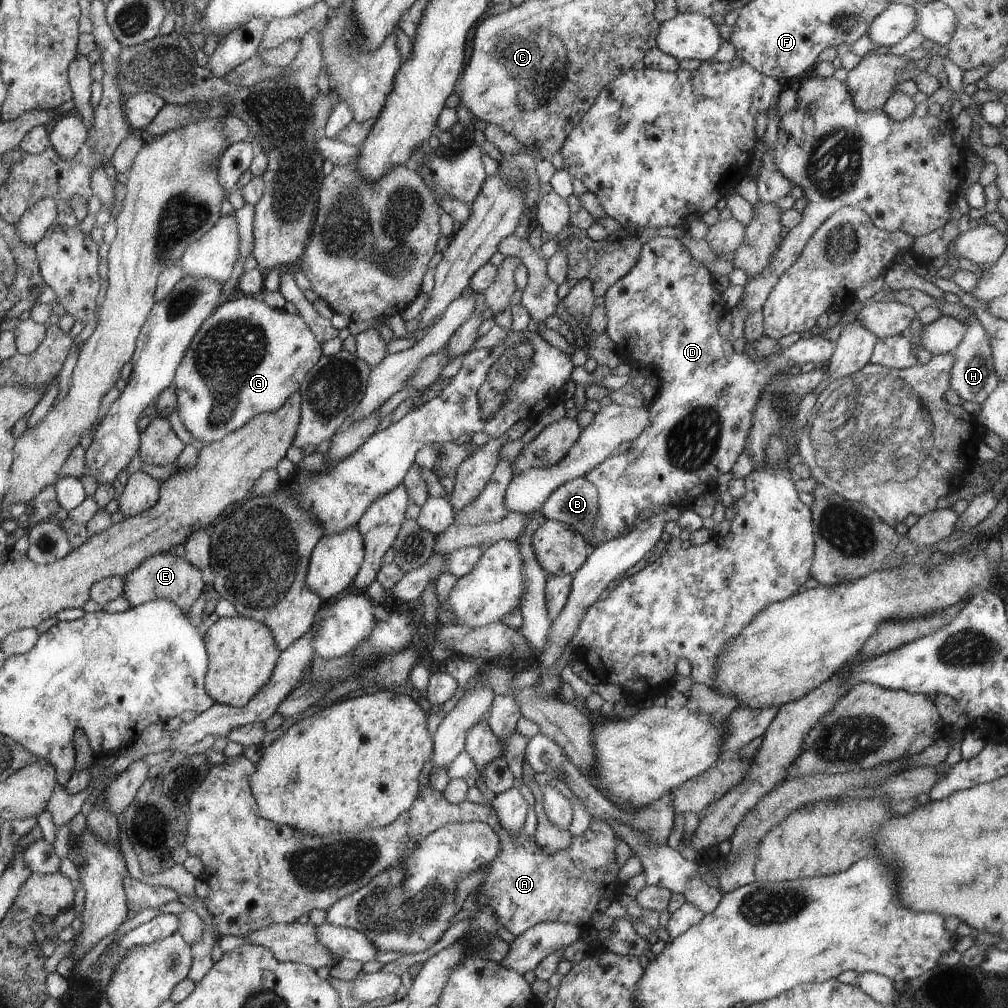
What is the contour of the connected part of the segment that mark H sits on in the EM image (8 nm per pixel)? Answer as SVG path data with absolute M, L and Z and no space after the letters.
M978 317L970 318L965 324L966 334L964 334L962 342L958 344L958 348L952 352L954 358L956 358L956 362L954 362L952 370L950 370L950 384L948 387L954 388L962 400L983 403L990 396L990 392L994 392L999 383L993 365L990 338L988 338L988 334L986 334L984 326L980 324Z

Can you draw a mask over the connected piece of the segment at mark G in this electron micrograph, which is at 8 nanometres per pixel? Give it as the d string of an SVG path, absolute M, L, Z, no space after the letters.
M248 295L225 300L200 327L176 371L173 386L178 393L179 420L195 438L196 444L199 441L200 445L207 445L222 440L263 412L279 411L300 390L306 374L320 360L321 343L299 313L272 308Z

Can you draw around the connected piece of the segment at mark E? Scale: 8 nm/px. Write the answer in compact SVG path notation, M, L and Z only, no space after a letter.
M173 552L151 556L130 574L124 577L123 598L132 608L154 600L169 600L177 604L184 612L190 610L198 596L205 591L202 570L196 568L191 561L179 558Z

